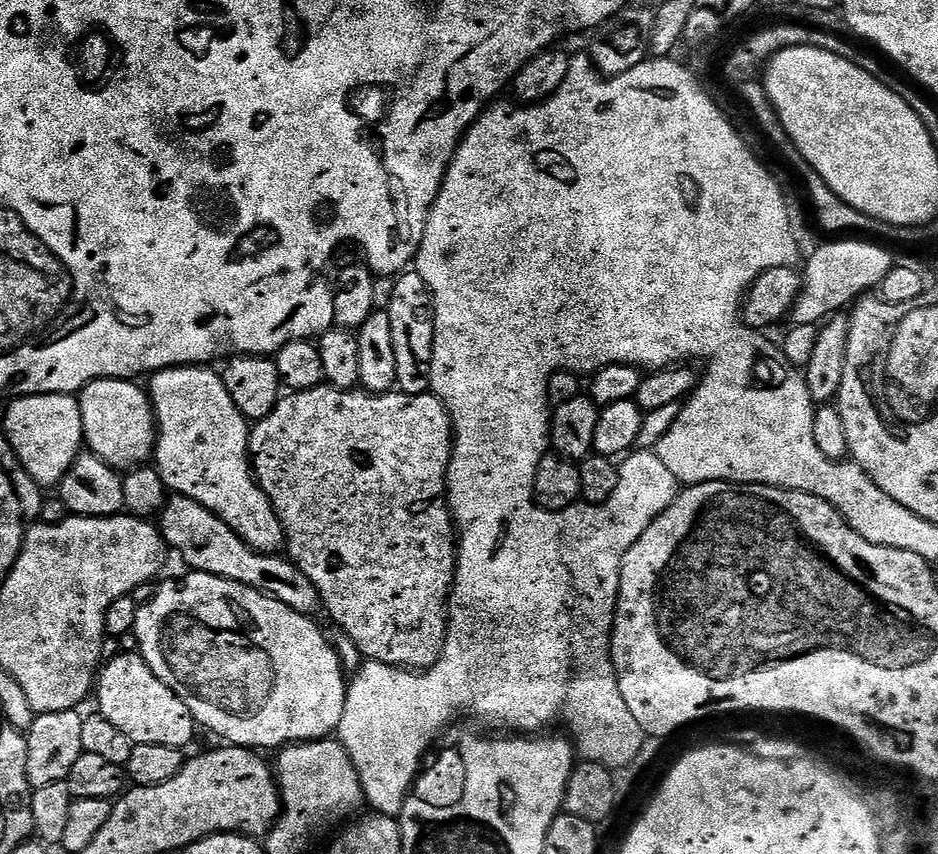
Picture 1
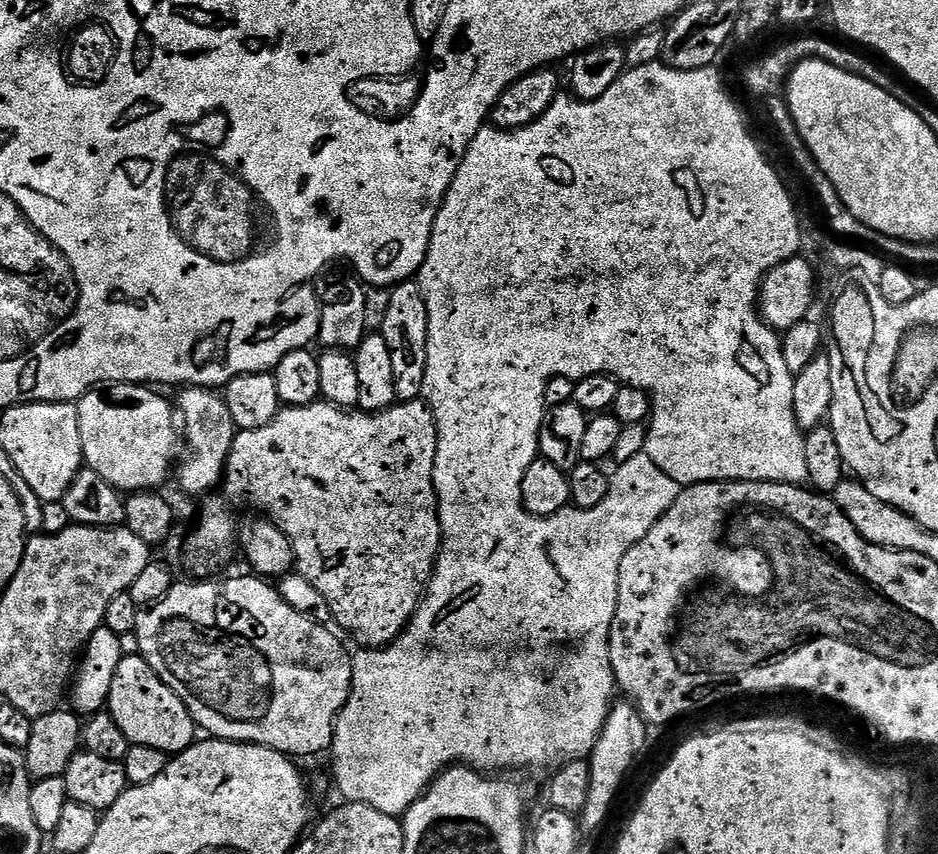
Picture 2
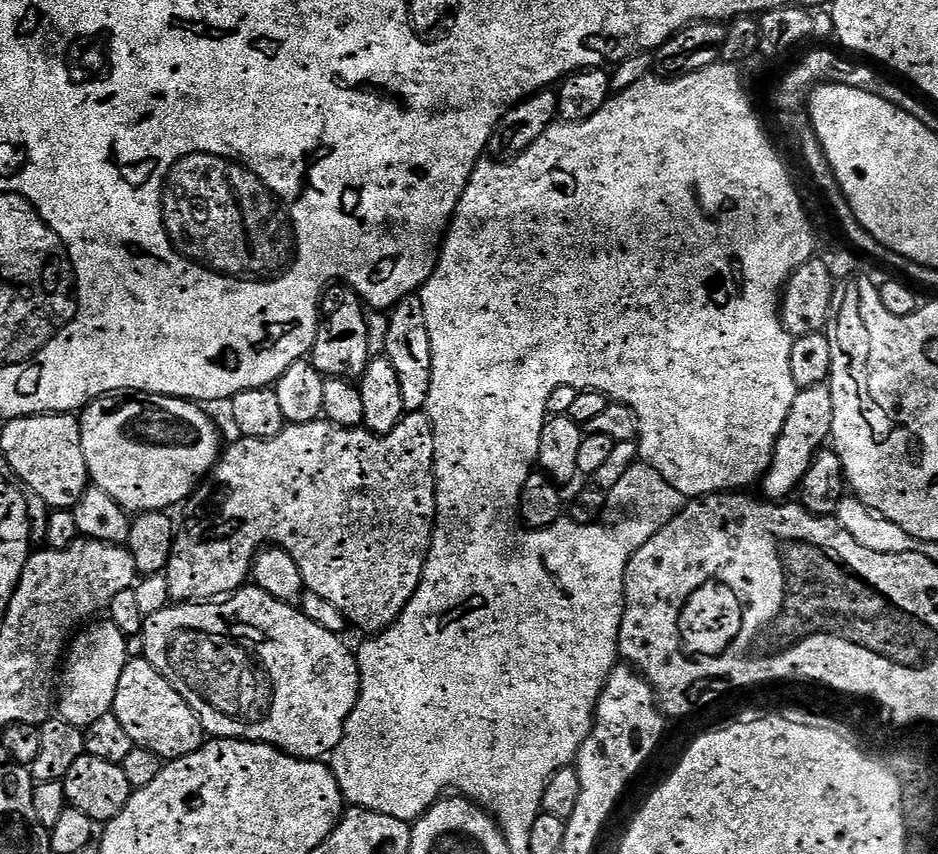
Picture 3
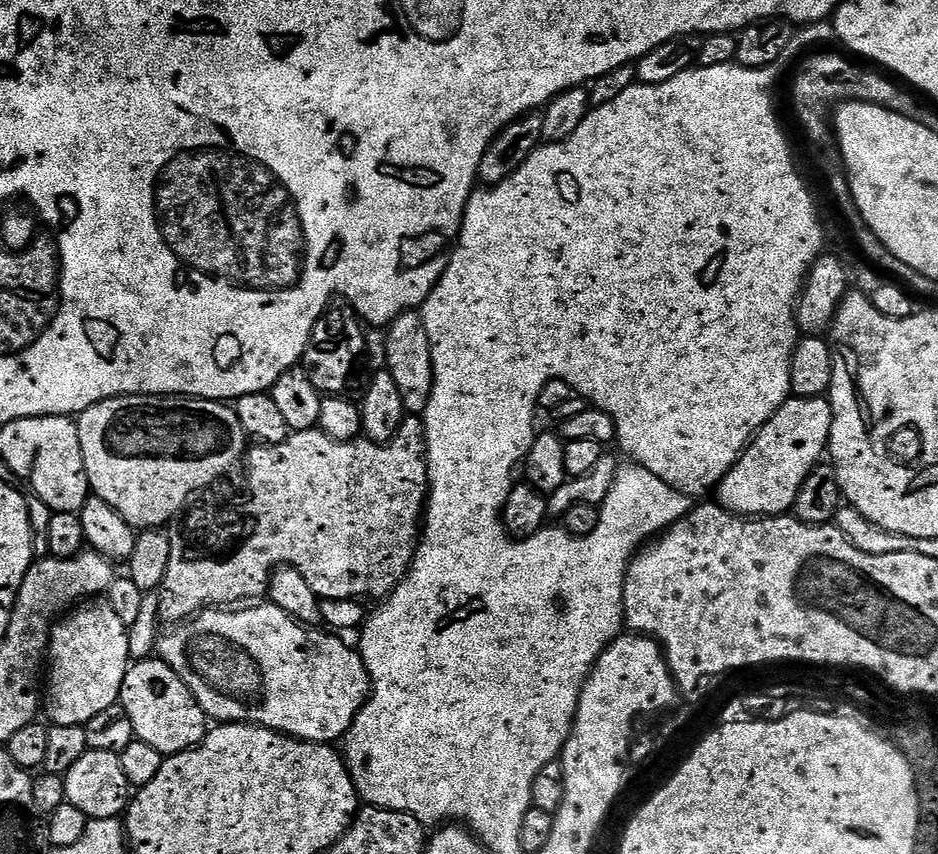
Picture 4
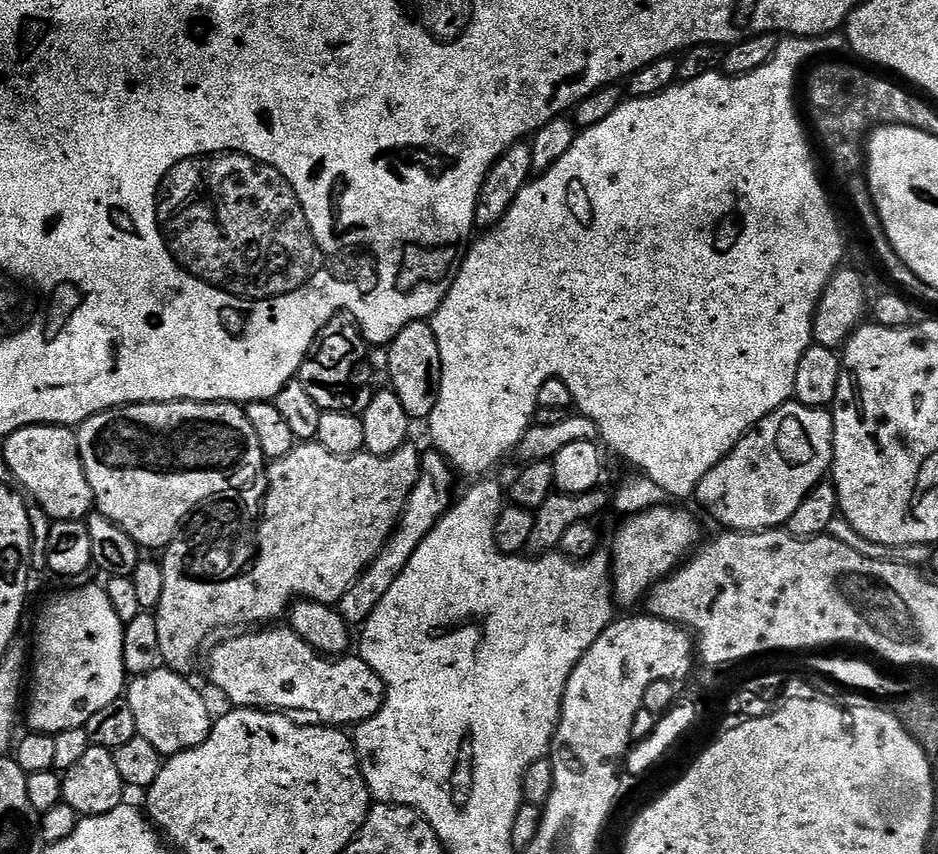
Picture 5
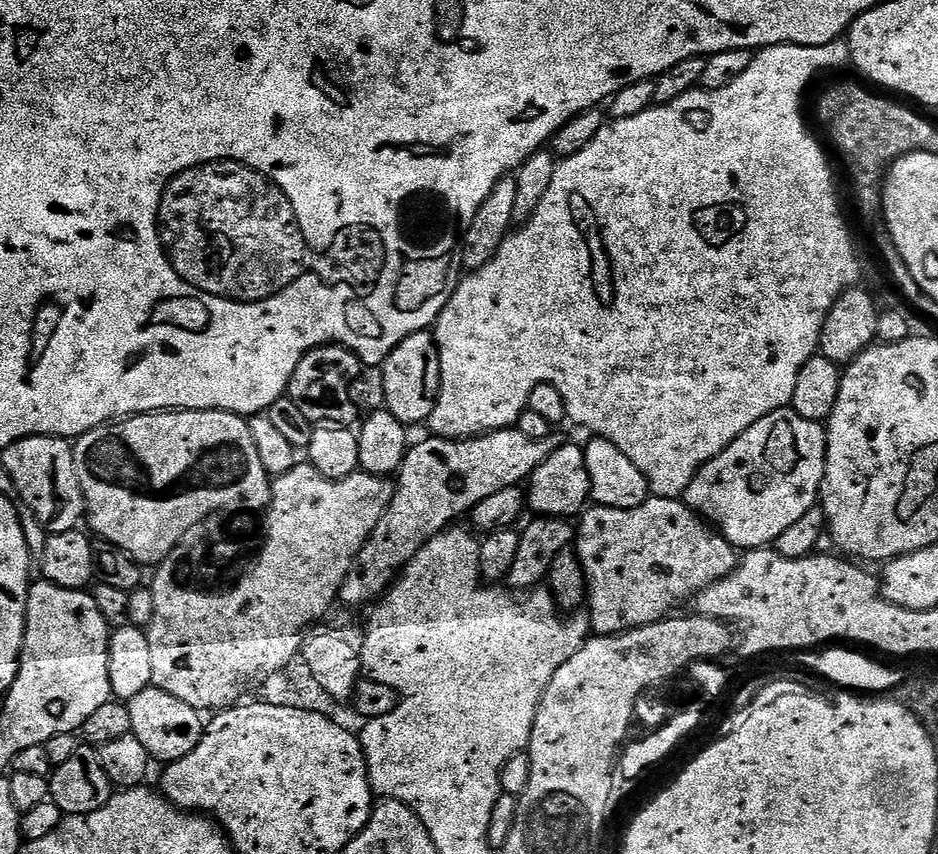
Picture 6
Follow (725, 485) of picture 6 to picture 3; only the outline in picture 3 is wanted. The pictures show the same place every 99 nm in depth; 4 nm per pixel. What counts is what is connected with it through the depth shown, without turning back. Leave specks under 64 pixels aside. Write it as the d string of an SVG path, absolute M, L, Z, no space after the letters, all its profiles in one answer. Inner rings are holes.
M819 384L809 388L801 388L794 398L794 406L790 406L790 414L782 426L782 434L778 438L776 448L772 452L772 461L768 471L762 477L763 495L777 502L797 491L806 470L812 465L816 453L829 443L834 422L834 398L828 384Z

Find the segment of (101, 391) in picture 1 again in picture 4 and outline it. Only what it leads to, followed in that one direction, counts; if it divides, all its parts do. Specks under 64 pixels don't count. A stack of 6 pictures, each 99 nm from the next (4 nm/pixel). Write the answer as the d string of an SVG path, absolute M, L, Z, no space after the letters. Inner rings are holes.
M116 396L79 413L76 425L91 495L114 506L137 530L163 529L168 520L180 516L189 493L234 472L246 456L246 437L235 407L219 400Z

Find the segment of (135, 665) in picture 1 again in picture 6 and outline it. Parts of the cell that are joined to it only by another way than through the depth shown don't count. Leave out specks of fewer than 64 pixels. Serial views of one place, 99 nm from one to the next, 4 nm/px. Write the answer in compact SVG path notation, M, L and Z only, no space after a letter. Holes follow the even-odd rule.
M149 686L127 701L127 706L130 710L132 735L138 738L138 742L142 742L142 746L146 746L149 757L156 759L157 756L163 762L181 760L190 754L190 750L194 750L194 746L198 746L204 736L206 724L203 719L200 721L201 713L164 688Z

